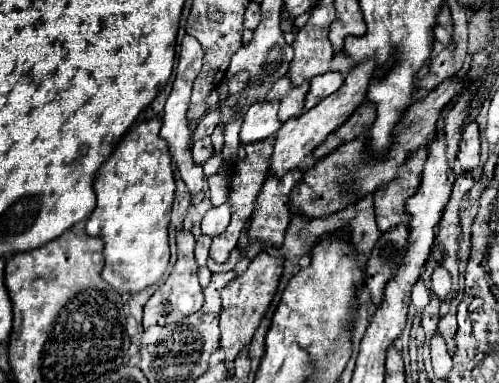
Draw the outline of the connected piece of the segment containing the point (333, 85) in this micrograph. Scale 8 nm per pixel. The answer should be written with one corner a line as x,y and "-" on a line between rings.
326,72
322,76
316,76
310,80
310,92
306,96
304,110
314,108
318,102
322,102
326,96
334,94
344,84
344,76
340,72

